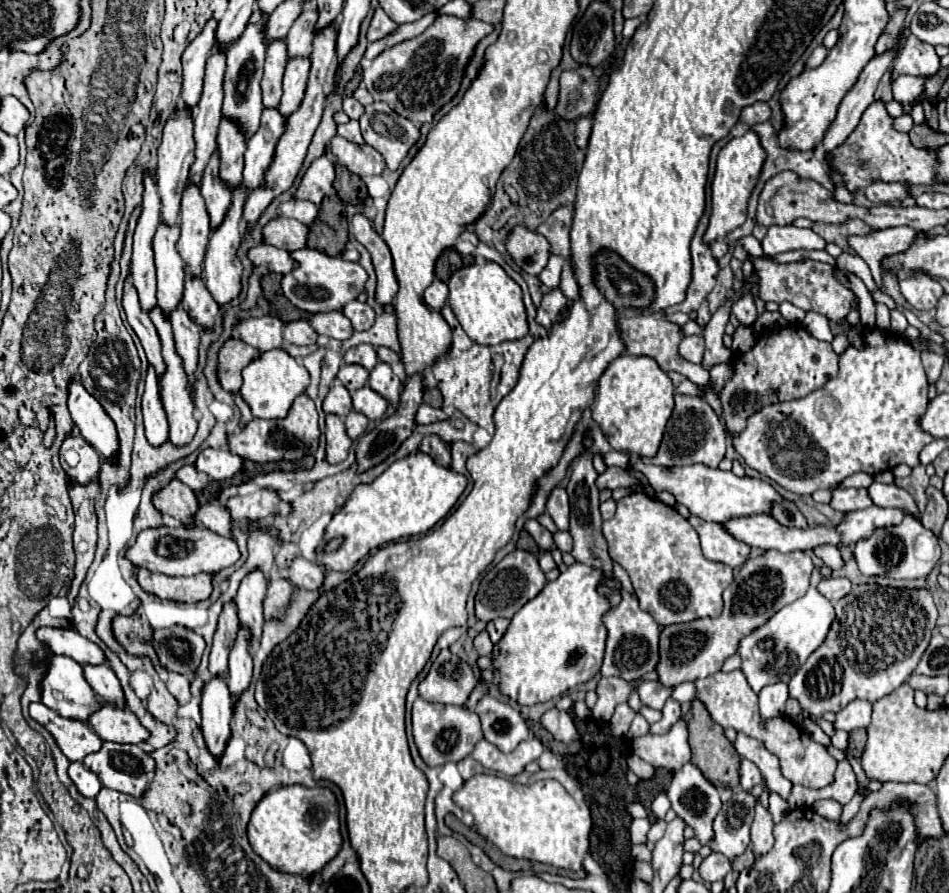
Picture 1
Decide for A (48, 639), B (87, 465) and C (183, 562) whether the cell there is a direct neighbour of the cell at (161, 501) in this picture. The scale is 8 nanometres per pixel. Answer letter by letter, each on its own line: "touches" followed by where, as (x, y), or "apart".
A: apart
B: apart
C: touches (188, 523)

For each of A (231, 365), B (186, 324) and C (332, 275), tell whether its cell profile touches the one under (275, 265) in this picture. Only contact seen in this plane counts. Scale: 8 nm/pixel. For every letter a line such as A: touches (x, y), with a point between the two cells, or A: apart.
A: apart
B: apart
C: touches (293, 263)

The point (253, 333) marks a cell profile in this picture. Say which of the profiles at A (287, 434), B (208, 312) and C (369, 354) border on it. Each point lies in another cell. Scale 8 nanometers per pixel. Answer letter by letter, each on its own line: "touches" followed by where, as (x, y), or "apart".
A: apart
B: apart
C: apart

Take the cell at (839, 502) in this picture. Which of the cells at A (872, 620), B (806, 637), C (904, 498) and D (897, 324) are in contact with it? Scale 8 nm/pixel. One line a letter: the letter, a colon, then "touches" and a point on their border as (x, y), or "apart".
A: apart
B: apart
C: touches (868, 496)
D: apart

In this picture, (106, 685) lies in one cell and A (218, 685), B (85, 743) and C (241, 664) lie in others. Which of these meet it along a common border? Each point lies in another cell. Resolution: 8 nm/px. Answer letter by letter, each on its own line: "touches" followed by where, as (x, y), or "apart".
A: apart
B: apart
C: apart

